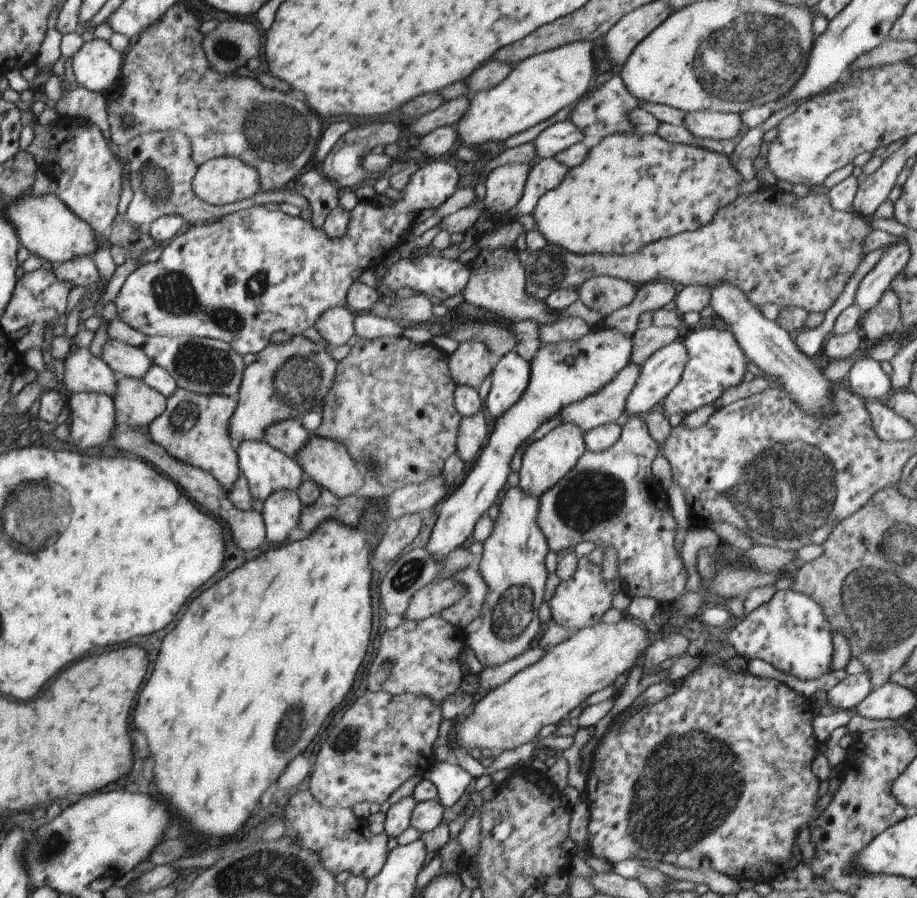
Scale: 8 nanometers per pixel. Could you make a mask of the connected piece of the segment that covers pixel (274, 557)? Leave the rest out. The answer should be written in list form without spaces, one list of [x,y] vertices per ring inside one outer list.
[[[386,496],[370,498],[374,500],[374,504],[372,504],[372,506],[366,506],[366,510],[362,512],[362,518],[360,518],[360,524],[358,524],[358,526],[348,526],[348,524],[344,526],[344,524],[338,524],[336,520],[328,520],[328,522],[324,522],[310,538],[304,538],[304,540],[298,540],[298,542],[288,542],[288,544],[284,544],[284,546],[280,546],[280,548],[268,550],[266,554],[262,554],[262,556],[258,556],[258,558],[246,562],[244,566],[240,566],[240,568],[236,568],[232,574],[228,574],[224,580],[216,582],[214,586],[210,586],[208,590],[204,590],[200,596],[196,596],[196,598],[192,600],[192,604],[188,604],[186,612],[182,614],[180,622],[174,626],[174,630],[170,630],[170,632],[166,634],[166,638],[164,638],[164,642],[162,642],[162,648],[160,648],[160,654],[158,654],[158,660],[156,660],[156,666],[154,666],[154,670],[152,670],[152,676],[148,678],[148,684],[144,686],[144,692],[140,692],[140,704],[136,704],[136,728],[138,728],[138,732],[142,732],[142,734],[146,736],[148,750],[150,750],[150,756],[152,756],[152,760],[154,760],[154,780],[156,780],[158,792],[170,802],[170,806],[176,810],[176,814],[178,814],[182,820],[188,822],[188,826],[190,826],[190,830],[192,830],[194,834],[200,834],[200,836],[204,836],[204,838],[208,838],[208,836],[210,836],[210,838],[212,838],[212,836],[216,836],[216,838],[232,838],[234,834],[238,834],[238,832],[242,830],[242,826],[248,822],[248,818],[252,816],[252,812],[256,810],[260,796],[270,788],[270,784],[274,784],[274,782],[280,778],[280,774],[282,774],[284,768],[290,764],[290,760],[296,758],[298,754],[302,754],[304,750],[308,748],[308,744],[314,740],[314,737],[318,734],[318,730],[322,728],[324,720],[330,716],[330,712],[334,712],[334,708],[342,706],[342,700],[344,700],[346,694],[350,692],[352,682],[354,682],[354,678],[356,678],[356,672],[358,672],[358,668],[360,668],[360,664],[362,664],[362,658],[366,656],[368,642],[370,642],[370,634],[372,634],[372,632],[370,632],[370,628],[372,628],[372,608],[370,608],[370,578],[372,578],[372,570],[370,570],[368,554],[370,554],[372,550],[375,550],[376,546],[378,546],[378,542],[384,538],[379,531],[383,524],[388,521],[386,519],[386,514],[384,514],[384,506],[376,502],[376,500],[386,500]]]

